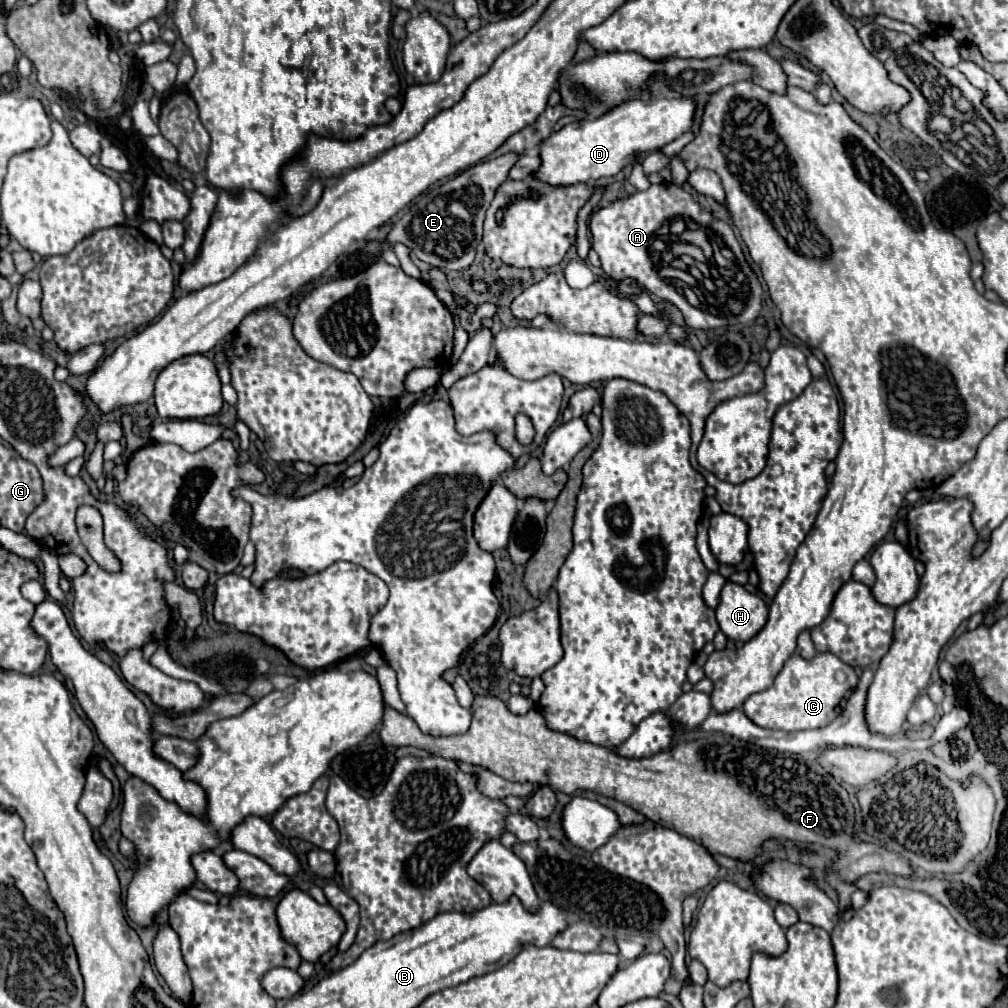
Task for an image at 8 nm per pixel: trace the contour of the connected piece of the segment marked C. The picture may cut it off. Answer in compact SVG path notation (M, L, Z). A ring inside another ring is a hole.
M832 652L816 654L806 660L800 654L792 654L784 668L778 672L774 684L762 692L752 694L744 704L744 714L762 728L774 730L816 730L828 726L840 712L842 702L850 698L858 686L858 674L852 666L836 658Z

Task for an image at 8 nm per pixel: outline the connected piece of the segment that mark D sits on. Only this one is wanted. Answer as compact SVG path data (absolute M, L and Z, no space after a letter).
M652 98L648 102L644 100L632 100L616 106L608 114L596 118L596 120L580 120L576 124L566 124L558 132L552 132L544 142L540 144L540 166L532 174L538 182L550 184L550 186L574 186L580 182L594 182L602 176L616 176L624 166L634 162L638 156L646 152L656 152L664 144L676 140L684 132L690 130L692 126L692 116L694 116L694 104L690 98Z

